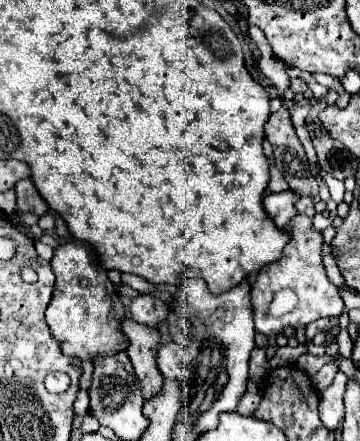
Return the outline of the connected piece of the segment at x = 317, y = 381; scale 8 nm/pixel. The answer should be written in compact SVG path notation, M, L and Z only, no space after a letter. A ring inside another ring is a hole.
M326 364L316 376L312 376L312 384L318 388L318 390L324 390L332 384L334 380L334 374L338 372L338 366L336 364Z

